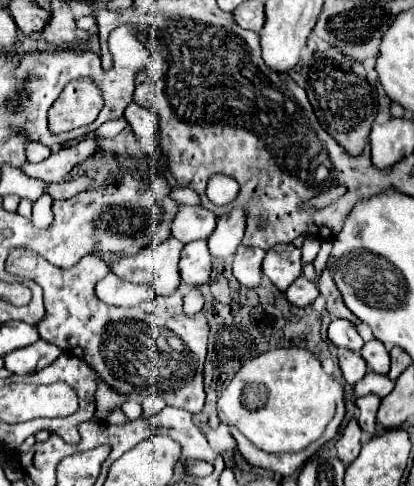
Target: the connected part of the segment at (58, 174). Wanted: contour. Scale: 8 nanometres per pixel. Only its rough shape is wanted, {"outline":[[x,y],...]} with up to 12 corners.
{"outline":[[97,141],[52,153],[38,165],[26,163],[26,175],[62,181],[74,165],[94,155]]}

